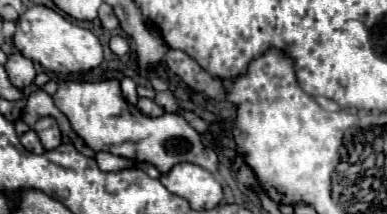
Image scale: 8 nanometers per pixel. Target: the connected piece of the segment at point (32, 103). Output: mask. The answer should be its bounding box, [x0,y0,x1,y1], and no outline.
[23,90,95,158]

